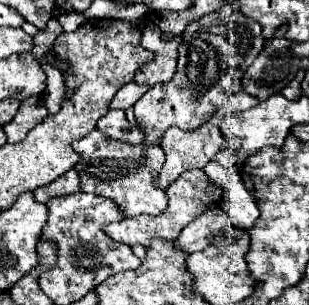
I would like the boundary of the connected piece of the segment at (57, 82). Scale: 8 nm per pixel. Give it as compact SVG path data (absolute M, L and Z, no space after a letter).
M42 63L42 69L48 75L48 87L46 87L46 93L44 93L44 101L48 105L48 113L56 114L61 108L59 104L62 103L65 95L62 73L48 63Z

